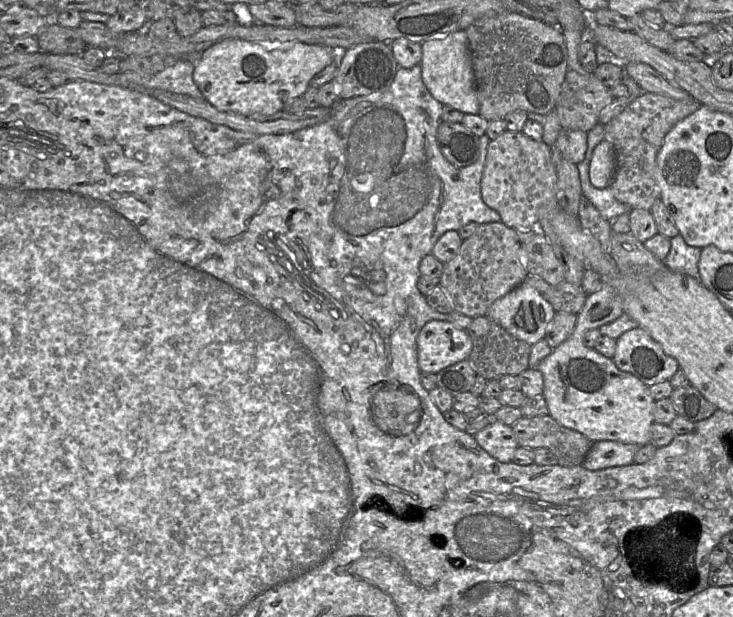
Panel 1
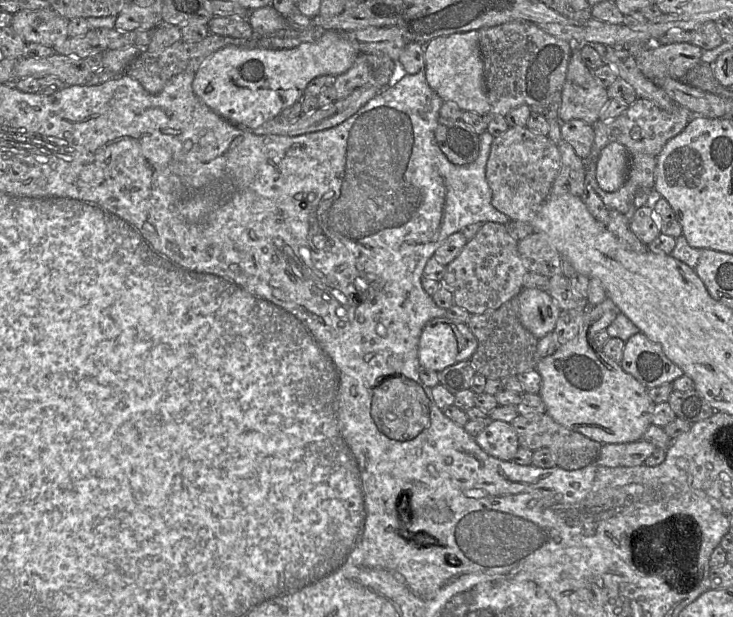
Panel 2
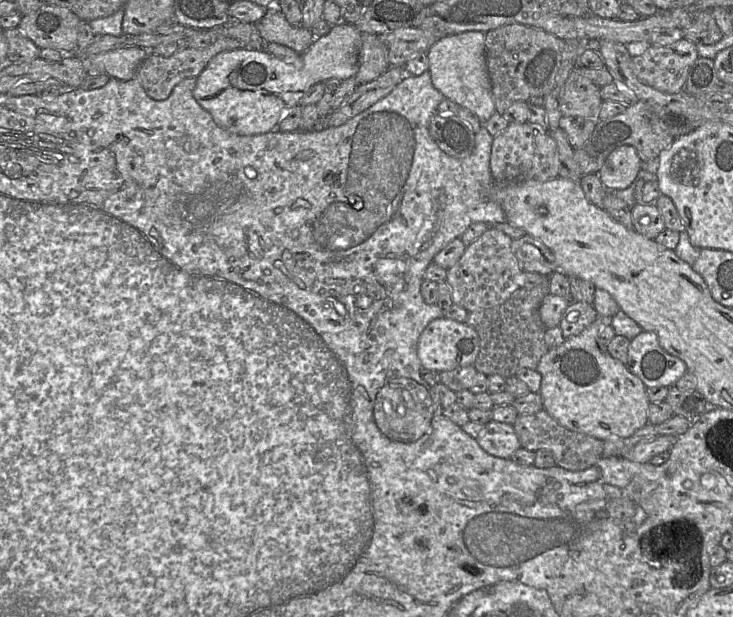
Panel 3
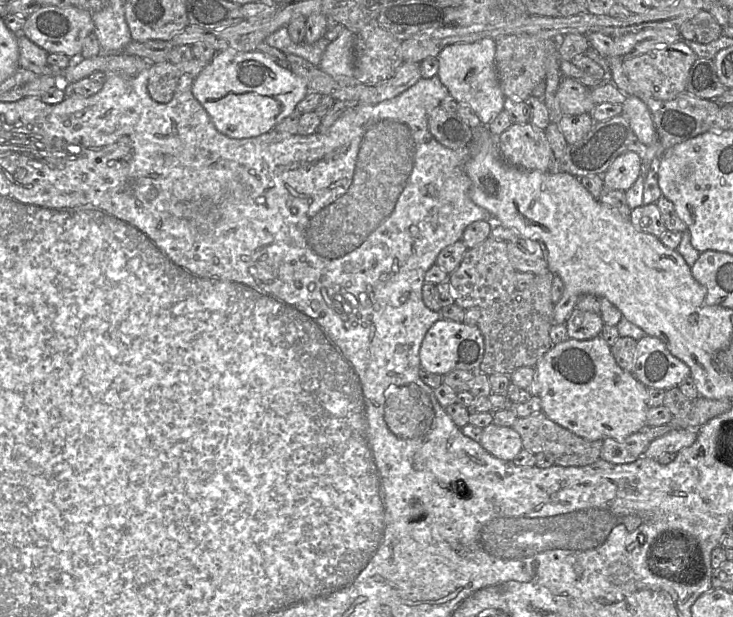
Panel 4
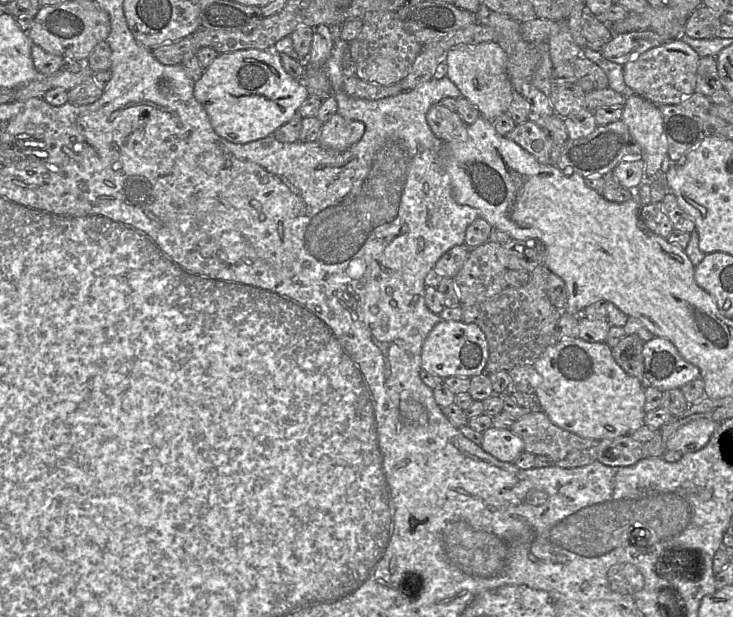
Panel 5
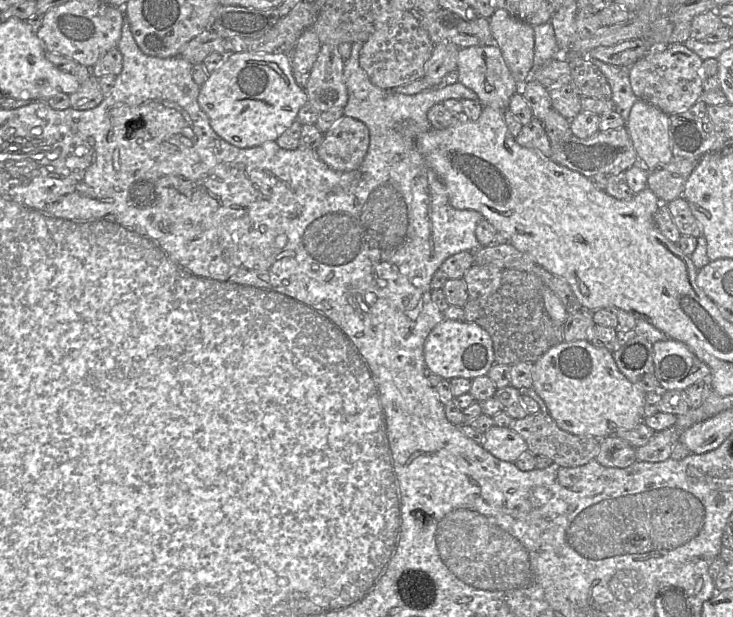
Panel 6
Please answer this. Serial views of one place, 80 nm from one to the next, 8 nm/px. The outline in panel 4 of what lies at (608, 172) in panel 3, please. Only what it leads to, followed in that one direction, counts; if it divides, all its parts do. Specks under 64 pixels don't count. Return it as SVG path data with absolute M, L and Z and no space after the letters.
M627 151L619 155L603 174L604 186L613 190L627 191L641 173L642 160L639 155Z

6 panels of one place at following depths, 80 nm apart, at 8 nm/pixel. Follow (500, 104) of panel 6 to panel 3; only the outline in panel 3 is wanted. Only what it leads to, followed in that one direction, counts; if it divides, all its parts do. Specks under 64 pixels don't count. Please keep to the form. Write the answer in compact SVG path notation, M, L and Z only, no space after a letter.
M468 31L441 37L427 52L433 86L444 98L474 113L484 125L496 112L485 54L485 33Z

